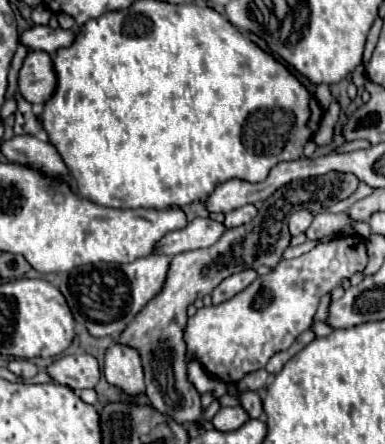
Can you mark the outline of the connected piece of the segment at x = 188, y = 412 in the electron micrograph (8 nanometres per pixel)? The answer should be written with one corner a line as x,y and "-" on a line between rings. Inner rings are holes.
328,173
324,177
300,179
284,185
284,189
276,191
276,195
262,203
258,215
236,229
228,229
224,237
208,247
184,251
172,257
164,287
160,293
126,325
126,329
118,335
118,343
126,347
134,347
142,359
144,377
146,377
146,397
150,405
162,415
172,417
176,423
192,423
200,417
200,393
188,381
188,365
186,365
186,343
184,343
184,327
188,321
188,307
212,293
212,289
226,277
240,273
244,269
256,269
258,265
274,268
284,250
289,247
291,235
286,221
294,211
310,209
312,213
326,211
334,201
346,199
354,195
360,181
356,177
348,177
342,173
-
274,233
274,235
270,235
-
280,233
280,235
276,235

